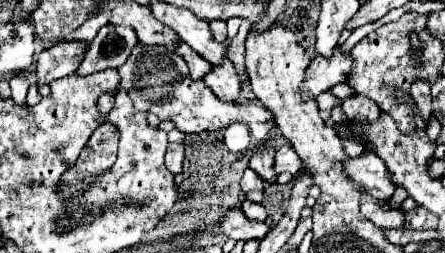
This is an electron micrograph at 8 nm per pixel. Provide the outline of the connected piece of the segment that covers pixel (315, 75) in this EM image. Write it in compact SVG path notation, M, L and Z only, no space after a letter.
M342 45L334 49L334 55L330 59L322 59L322 55L316 55L308 69L306 79L302 83L302 95L304 97L318 97L322 91L328 91L336 83L344 83L352 71L352 55L342 51Z

